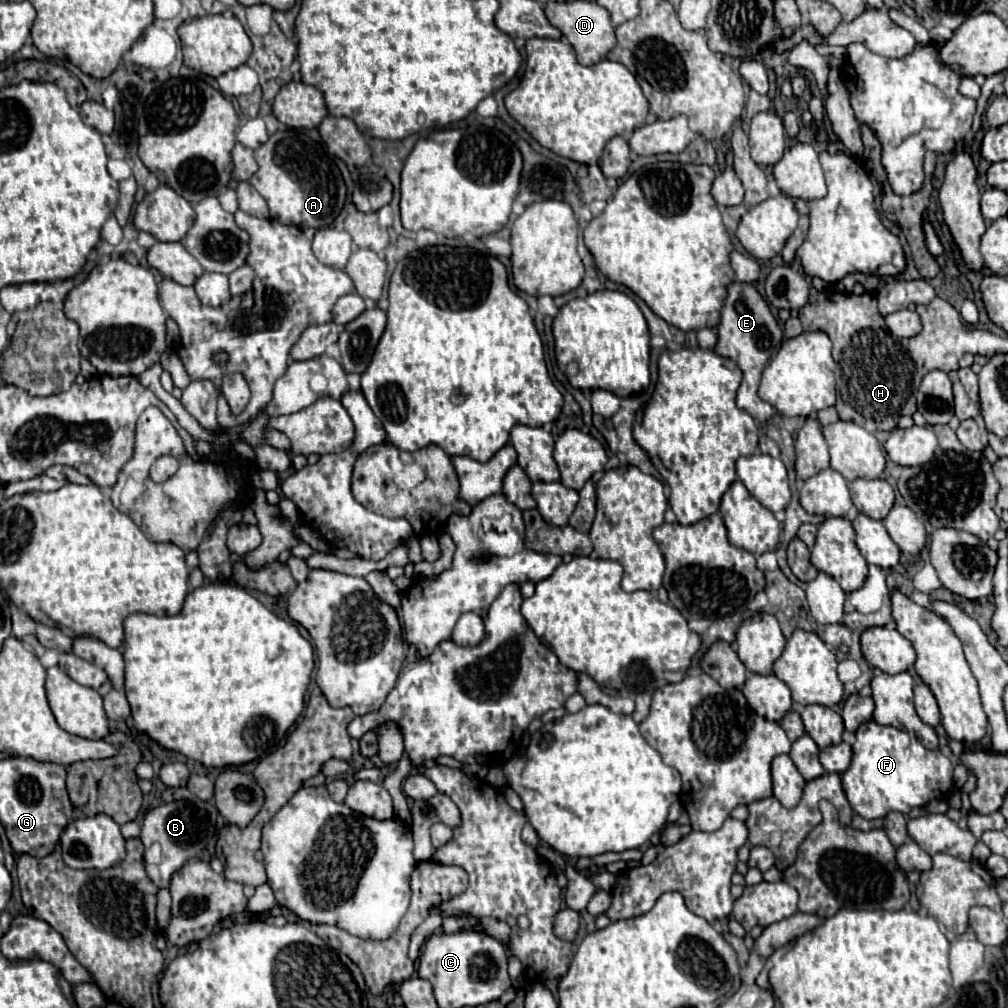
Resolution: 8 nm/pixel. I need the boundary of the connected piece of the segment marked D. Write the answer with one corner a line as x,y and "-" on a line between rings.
562,1
562,3
548,3
544,7
548,21
564,33
570,45
576,51
578,63
594,65
606,57
606,53
616,45
614,27
610,23
610,15
604,7
594,1

